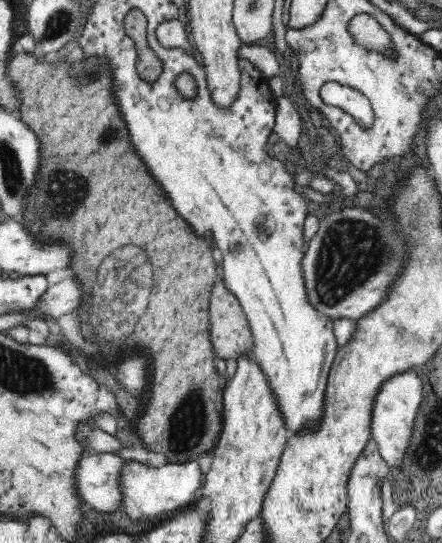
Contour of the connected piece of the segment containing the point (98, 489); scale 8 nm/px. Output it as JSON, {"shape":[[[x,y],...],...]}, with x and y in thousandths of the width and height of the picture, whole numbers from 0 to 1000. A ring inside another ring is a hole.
{"shape":[[[195,832],[172,869],[172,893],[188,926],[240,945],[281,937],[274,867],[292,849],[256,834]]]}

